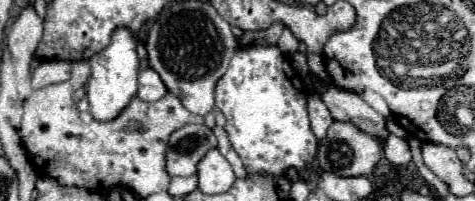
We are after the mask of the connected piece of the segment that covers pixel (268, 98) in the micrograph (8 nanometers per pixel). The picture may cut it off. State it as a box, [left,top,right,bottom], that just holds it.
[215,46,317,178]

